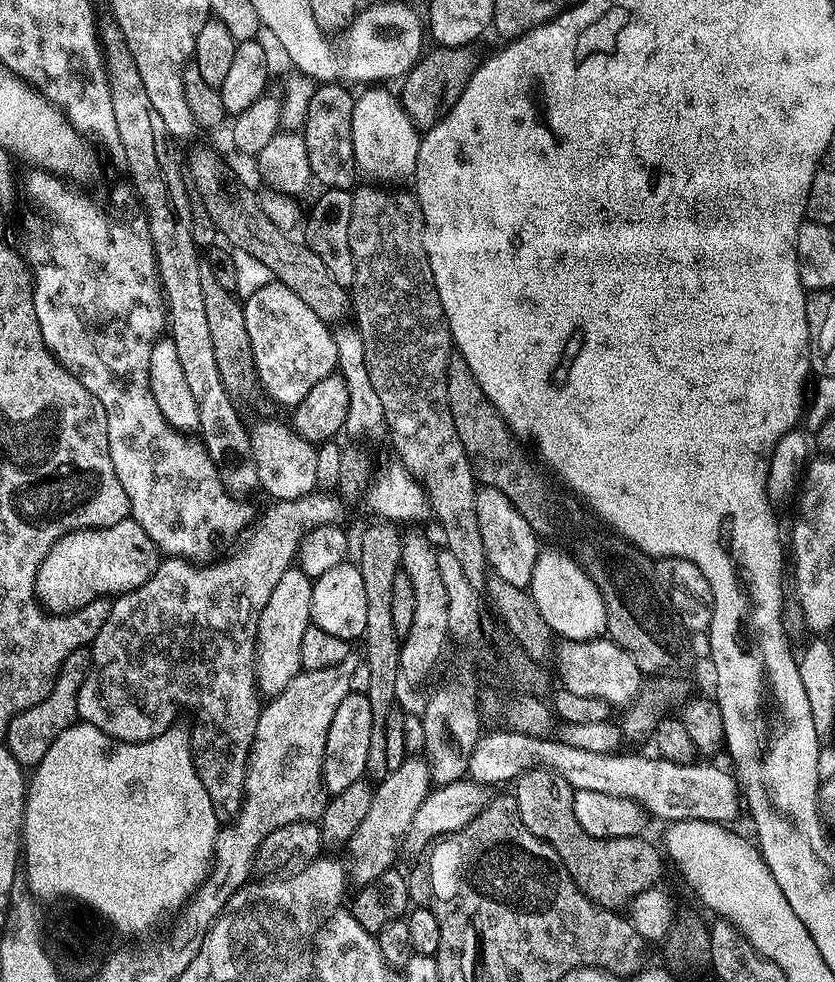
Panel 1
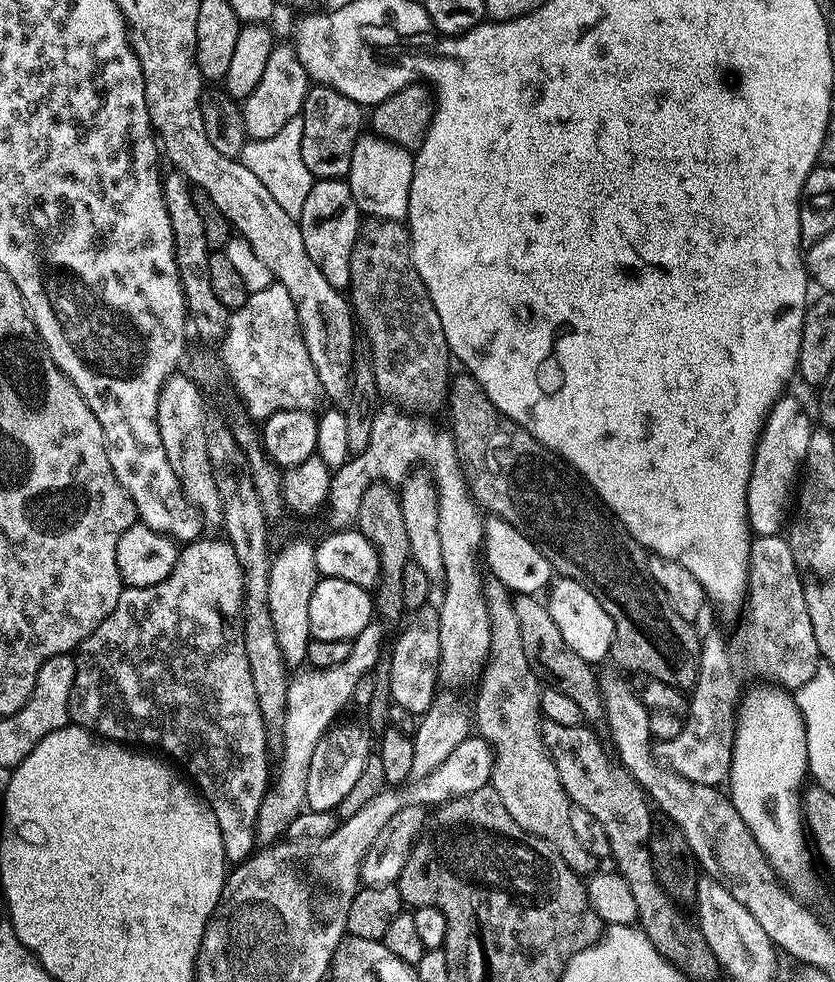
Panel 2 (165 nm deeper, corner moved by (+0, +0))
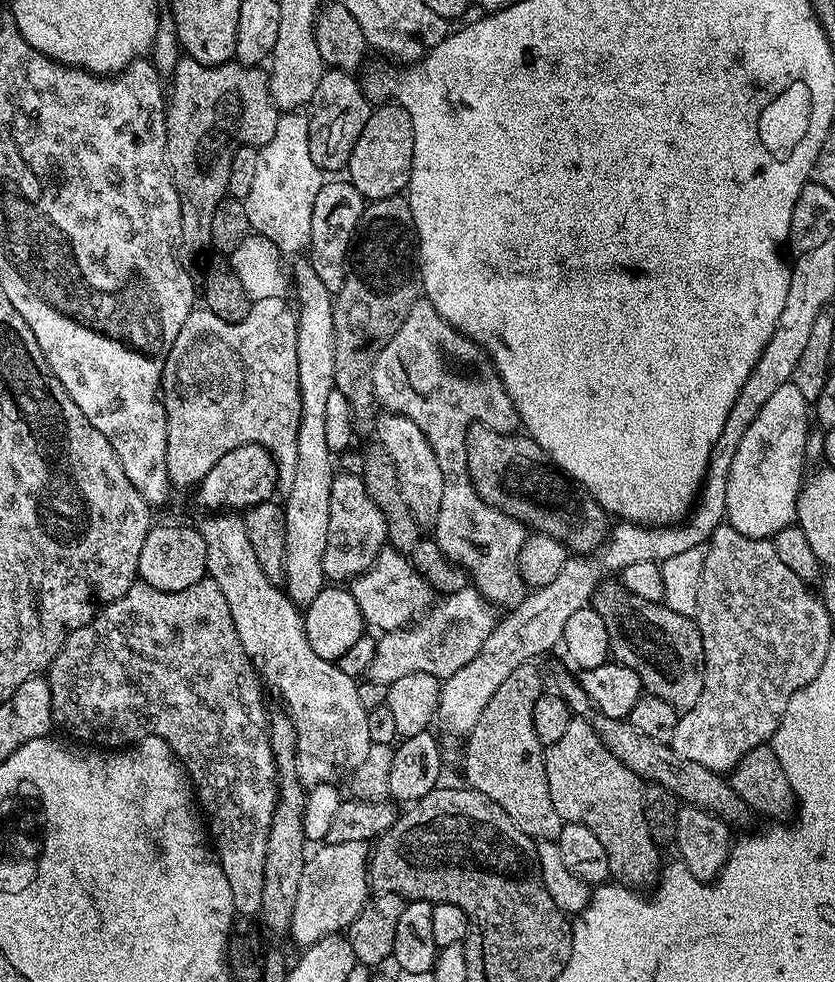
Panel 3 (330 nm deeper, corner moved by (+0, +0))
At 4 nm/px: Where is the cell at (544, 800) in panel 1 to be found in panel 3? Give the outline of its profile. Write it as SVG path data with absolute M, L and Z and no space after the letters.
M535 663L523 664L494 690L482 718L466 737L464 776L467 787L486 794L532 840L559 841L564 824L558 810L550 802L550 786L546 786L544 749L546 745L534 734L534 702L538 702L542 685Z

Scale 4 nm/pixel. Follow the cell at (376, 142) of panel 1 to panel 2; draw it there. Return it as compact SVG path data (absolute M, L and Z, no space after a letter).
M374 134L361 135L355 144L347 182L361 215L371 219L399 220L408 217L410 184L415 157L396 144Z

